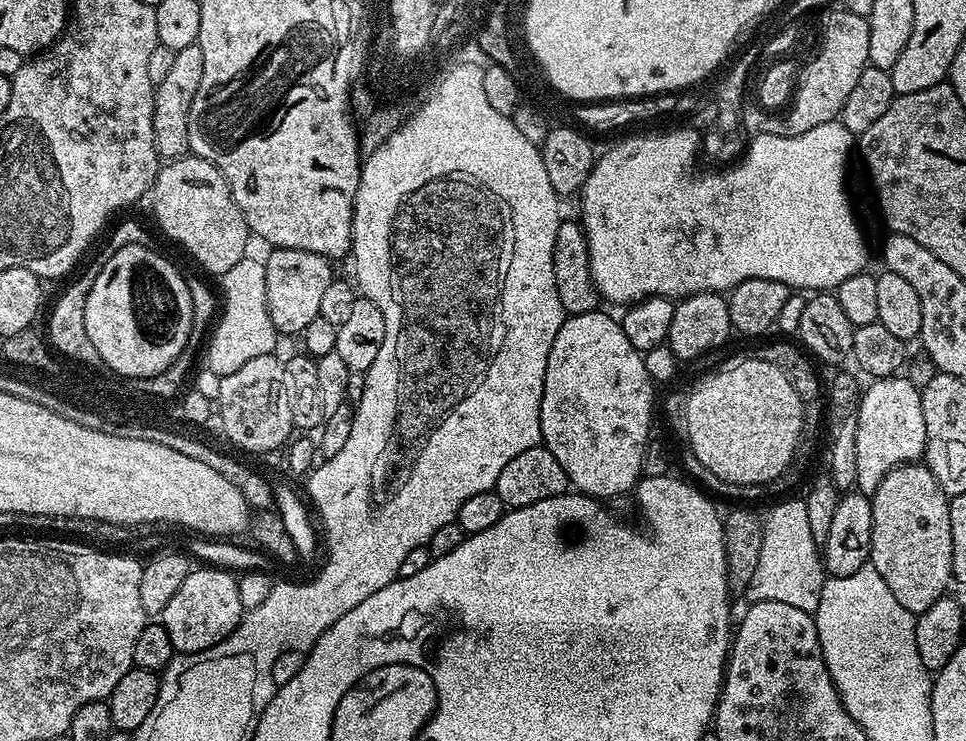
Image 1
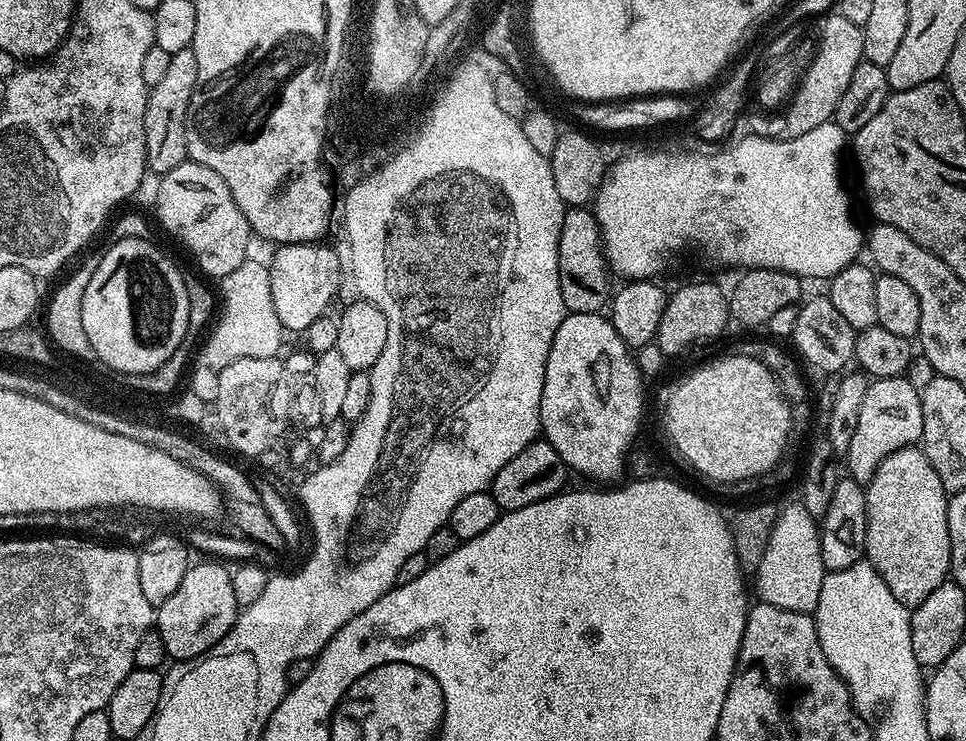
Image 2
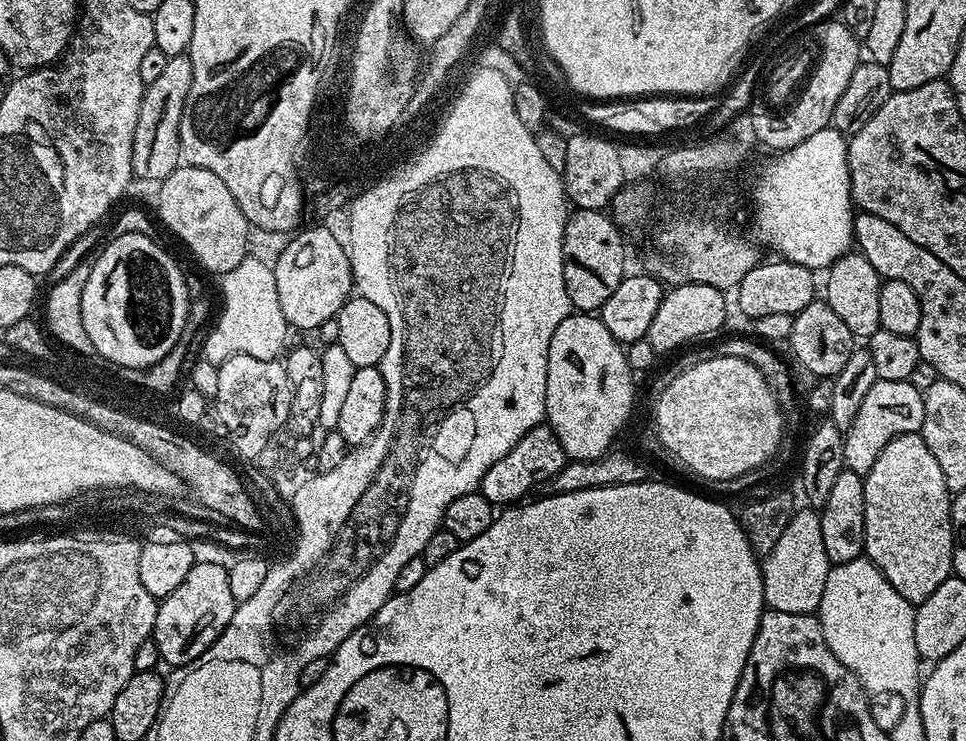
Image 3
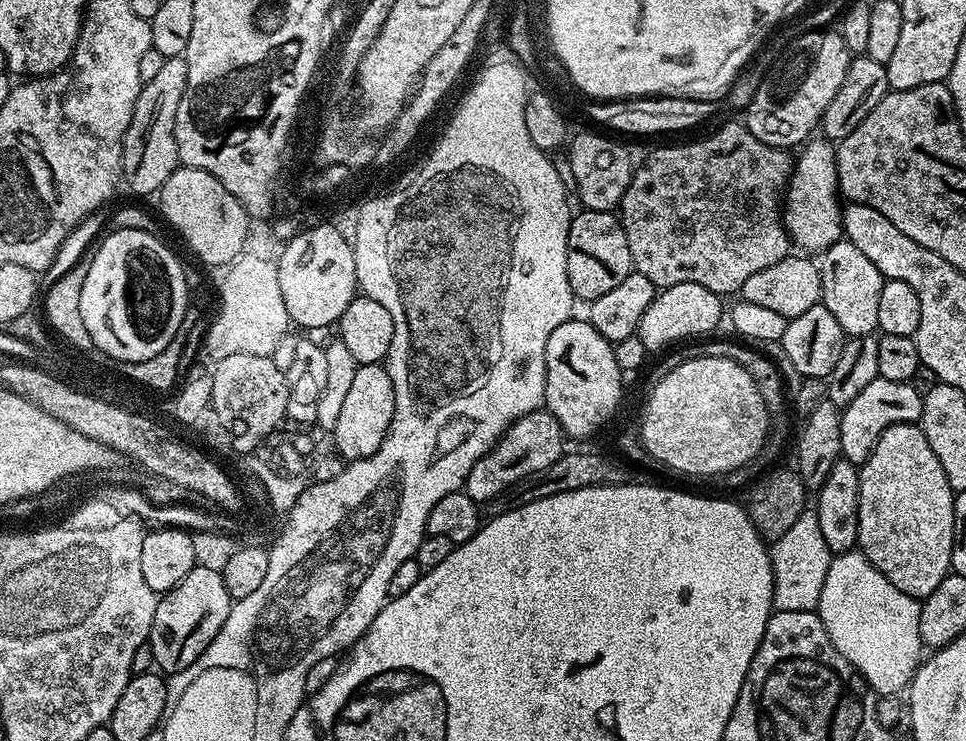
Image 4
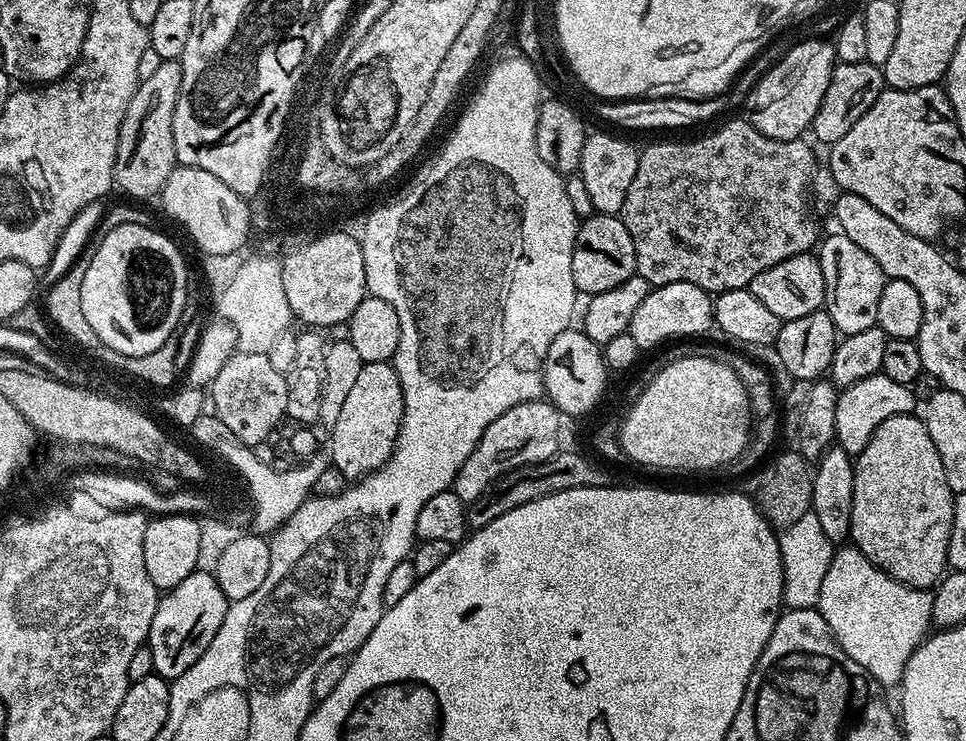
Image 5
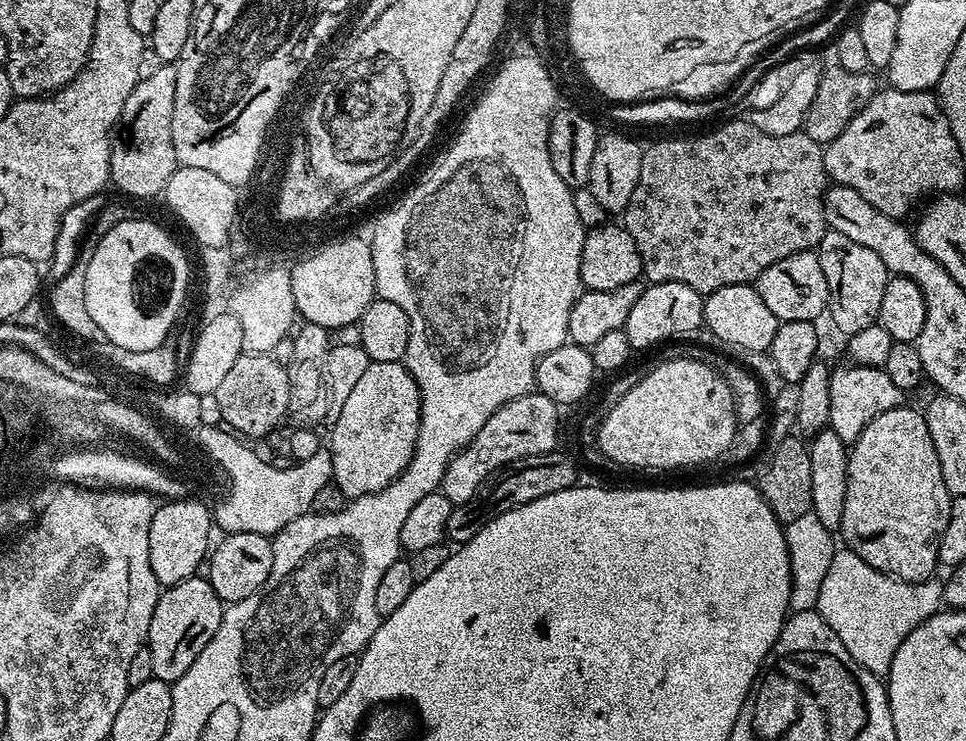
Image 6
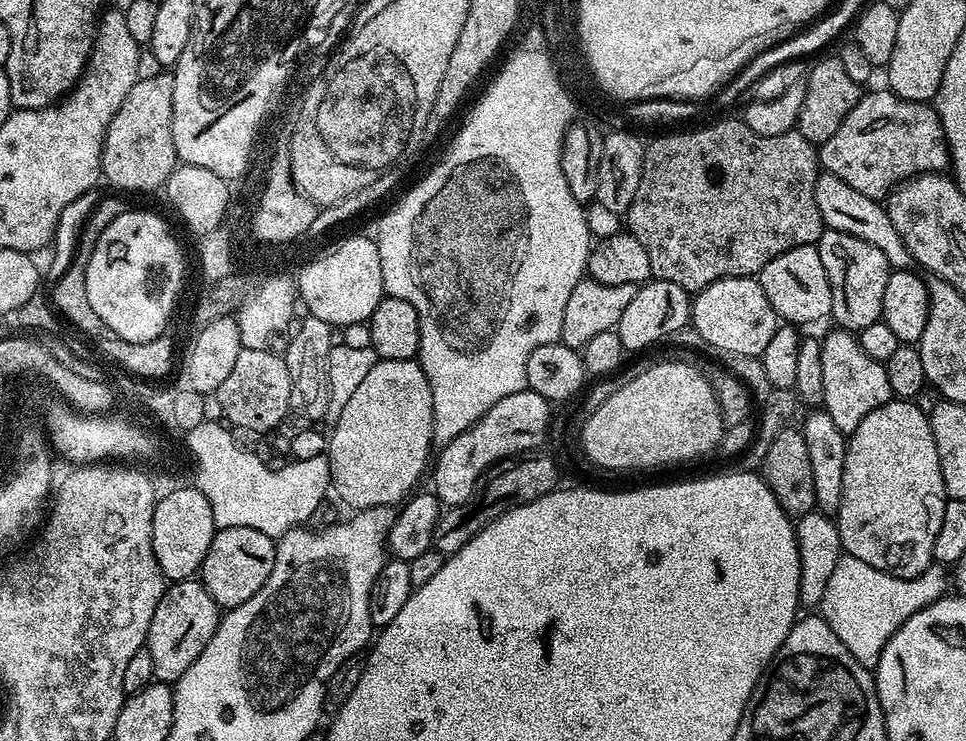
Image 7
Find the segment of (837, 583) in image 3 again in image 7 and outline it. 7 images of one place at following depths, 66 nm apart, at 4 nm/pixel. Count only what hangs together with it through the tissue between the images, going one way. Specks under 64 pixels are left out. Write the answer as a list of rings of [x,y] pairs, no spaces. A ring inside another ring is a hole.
[[[841,555],[838,566],[834,566],[834,574],[830,574],[830,582],[826,582],[826,590],[820,598],[819,615],[838,634],[842,646],[850,655],[865,666],[875,666],[880,660],[886,642],[918,610],[933,604],[949,591],[950,572],[947,567],[933,566],[922,574],[907,580],[886,574],[882,570],[874,570],[870,562],[862,562],[862,558]]]

